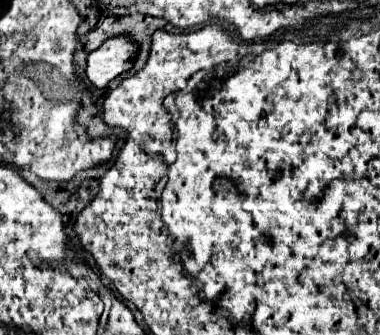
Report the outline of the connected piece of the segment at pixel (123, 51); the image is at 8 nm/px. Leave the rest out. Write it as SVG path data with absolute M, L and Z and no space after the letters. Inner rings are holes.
M128 37L106 39L98 49L88 55L86 77L98 89L106 89L112 79L132 67L138 47Z

